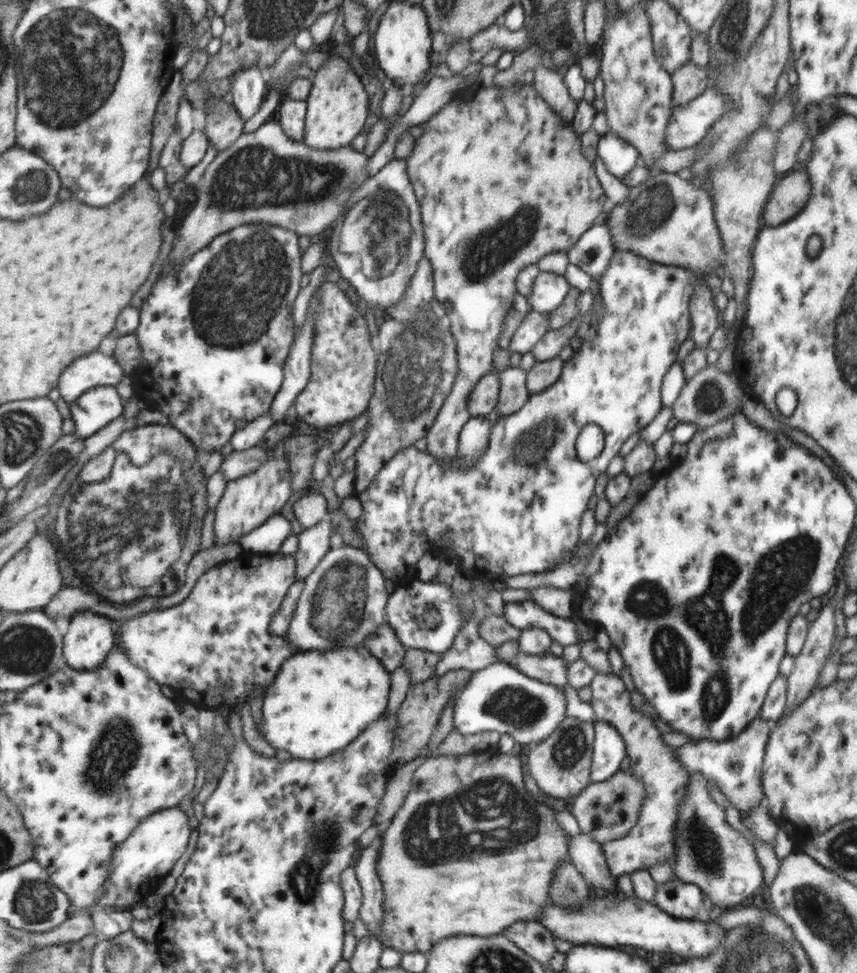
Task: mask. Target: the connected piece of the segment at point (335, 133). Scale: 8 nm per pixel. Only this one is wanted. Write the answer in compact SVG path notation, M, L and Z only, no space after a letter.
M331 54L325 66L314 74L313 88L308 98L304 144L316 150L340 150L346 148L361 130L367 116L367 94L361 88L359 78L347 68L347 62L337 54Z

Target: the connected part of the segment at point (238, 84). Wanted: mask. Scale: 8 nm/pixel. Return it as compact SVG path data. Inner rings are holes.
M256 63L245 65L234 75L232 103L244 122L251 120L267 100L270 82L264 75Z

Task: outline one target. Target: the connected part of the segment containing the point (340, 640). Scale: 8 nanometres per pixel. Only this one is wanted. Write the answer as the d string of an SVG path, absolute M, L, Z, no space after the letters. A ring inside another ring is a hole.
M343 545L331 547L319 566L309 574L306 586L299 600L296 614L291 620L287 640L296 652L311 650L359 649L363 640L384 626L384 608L390 592L385 589L385 581L380 569L363 550ZM325 636L328 636L325 638ZM335 636L335 638L328 638Z

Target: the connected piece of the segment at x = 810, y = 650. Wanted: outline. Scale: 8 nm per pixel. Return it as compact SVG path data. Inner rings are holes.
M826 601L818 611L819 616L811 622L811 626L809 626L804 643L802 644L802 648L800 649L799 654L794 657L793 667L786 679L787 688L785 708L783 708L783 713L780 715L781 718L783 715L791 713L791 709L795 709L797 705L802 705L805 701L805 697L809 695L809 691L815 687L821 667L823 667L823 664L829 658L829 651L832 648L834 638L834 607L829 601Z

